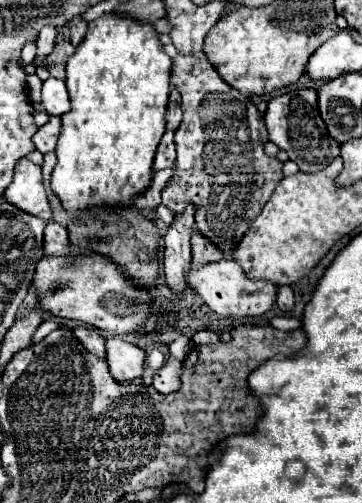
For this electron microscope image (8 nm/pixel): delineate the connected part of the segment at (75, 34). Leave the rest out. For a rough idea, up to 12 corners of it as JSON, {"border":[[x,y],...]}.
{"border":[[74,16],[70,30],[70,42],[78,46],[86,36],[88,24]]}

